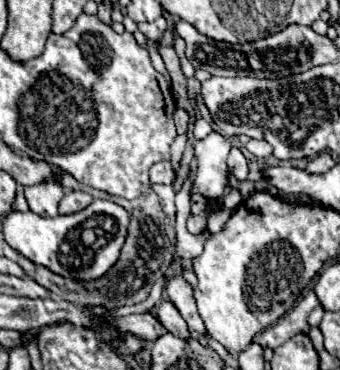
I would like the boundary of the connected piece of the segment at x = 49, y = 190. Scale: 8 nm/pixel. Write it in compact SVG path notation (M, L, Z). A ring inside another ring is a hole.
M43 182L25 188L29 210L39 216L57 216L57 204L63 196L63 186L57 182Z

